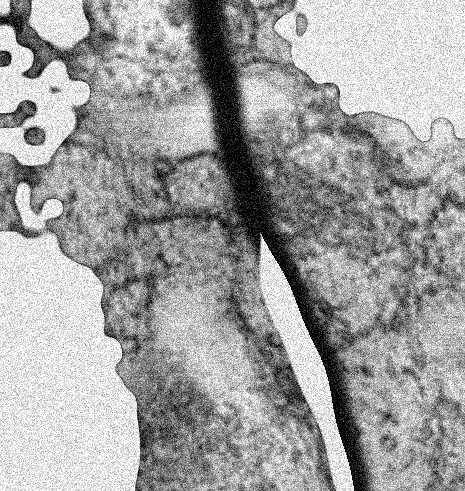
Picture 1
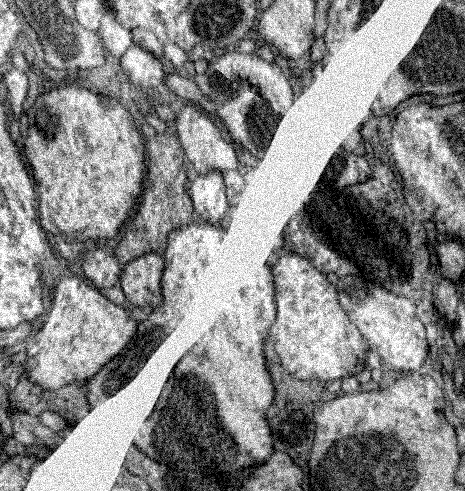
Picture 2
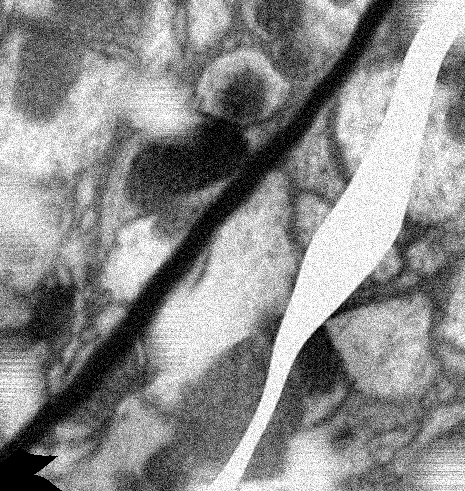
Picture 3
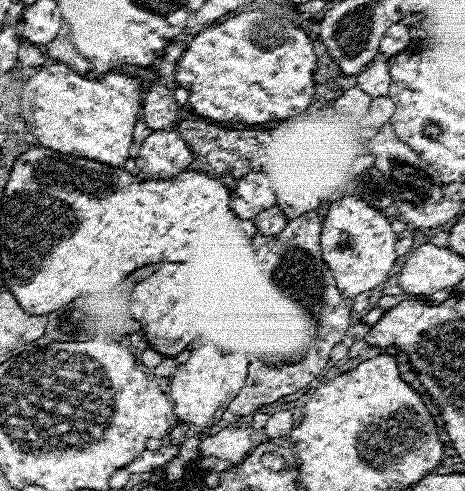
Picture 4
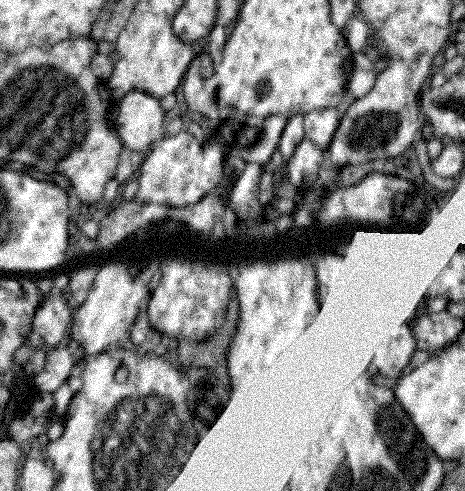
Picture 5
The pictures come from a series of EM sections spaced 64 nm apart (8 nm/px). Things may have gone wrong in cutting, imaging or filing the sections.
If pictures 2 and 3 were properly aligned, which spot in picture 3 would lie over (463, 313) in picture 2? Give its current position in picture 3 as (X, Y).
(74, 238)

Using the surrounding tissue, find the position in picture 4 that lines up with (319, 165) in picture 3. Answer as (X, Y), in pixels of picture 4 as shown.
(221, 139)

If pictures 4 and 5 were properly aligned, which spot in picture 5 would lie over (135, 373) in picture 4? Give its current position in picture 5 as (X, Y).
(142, 364)

